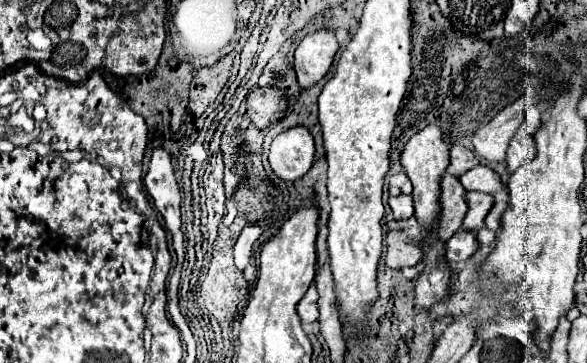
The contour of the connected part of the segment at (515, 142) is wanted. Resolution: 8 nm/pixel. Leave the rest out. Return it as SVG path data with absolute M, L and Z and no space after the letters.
M514 135L512 141L510 141L510 147L508 147L508 153L506 153L506 163L508 163L508 169L510 171L516 171L522 167L522 163L530 161L530 157L536 153L536 143L534 143L534 137L528 135L528 137L520 137L520 135Z

